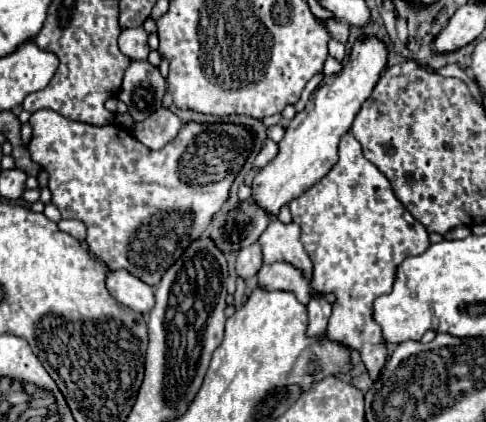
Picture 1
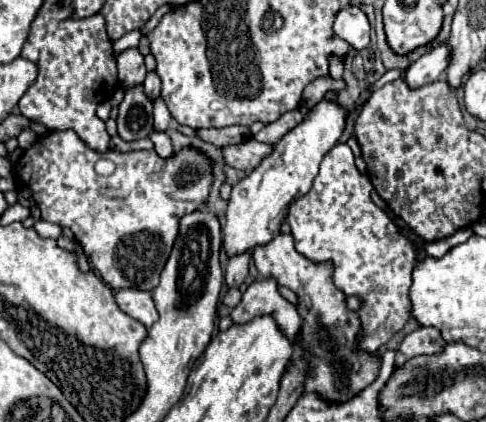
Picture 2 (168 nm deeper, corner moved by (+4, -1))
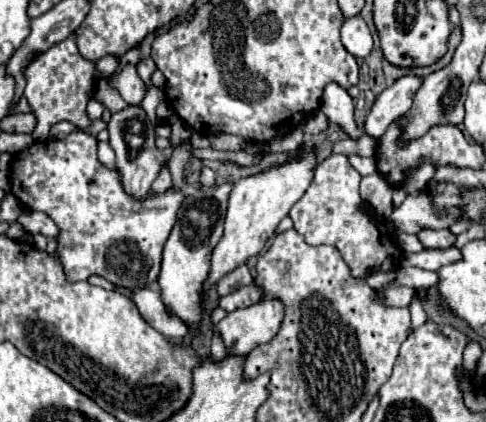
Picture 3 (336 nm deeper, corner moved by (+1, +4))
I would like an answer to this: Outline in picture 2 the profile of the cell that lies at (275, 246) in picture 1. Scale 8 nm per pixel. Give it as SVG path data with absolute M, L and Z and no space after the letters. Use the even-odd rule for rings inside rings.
M289 233L277 235L263 247L255 247L253 261L261 277L273 277L277 285L289 287L299 299L297 311L303 325L295 335L293 345L299 343L307 353L303 357L309 365L309 373L303 383L303 393L319 393L319 397L327 403L345 403L369 387L379 375L381 357L367 351L357 351L357 335L361 333L359 313L347 309L345 293L335 287L331 261L313 263L305 255L297 253Z

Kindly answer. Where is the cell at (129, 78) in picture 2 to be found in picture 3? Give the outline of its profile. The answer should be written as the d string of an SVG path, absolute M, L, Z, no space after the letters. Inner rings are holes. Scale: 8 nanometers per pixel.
M126 64L118 74L110 74L106 78L108 86L114 88L128 104L140 104L146 92L146 86L142 78L138 76L138 70L134 64Z

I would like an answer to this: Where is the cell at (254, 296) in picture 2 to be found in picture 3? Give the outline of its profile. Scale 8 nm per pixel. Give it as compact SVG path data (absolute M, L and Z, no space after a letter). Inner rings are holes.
M276 298L260 300L252 306L230 312L216 324L216 332L234 354L248 354L254 346L266 344L278 334L284 318L284 306Z

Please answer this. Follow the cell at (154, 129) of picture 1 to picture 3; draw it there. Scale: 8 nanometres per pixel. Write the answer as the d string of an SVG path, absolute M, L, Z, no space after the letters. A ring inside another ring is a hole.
M168 162L166 166L162 166L158 178L152 182L152 192L164 192L172 186L172 176L170 176L170 170L168 170Z

